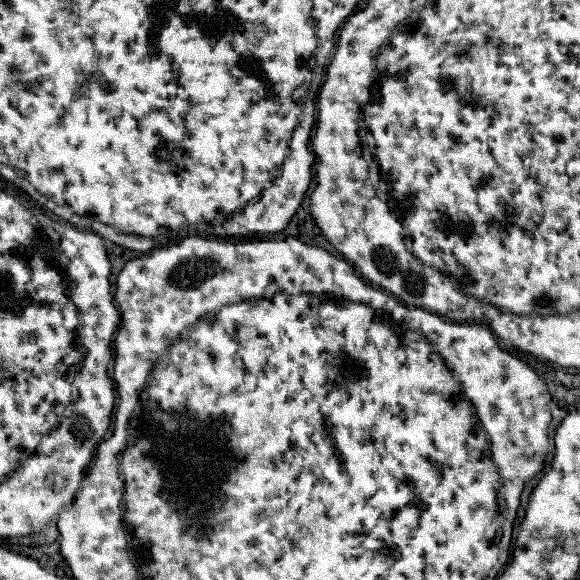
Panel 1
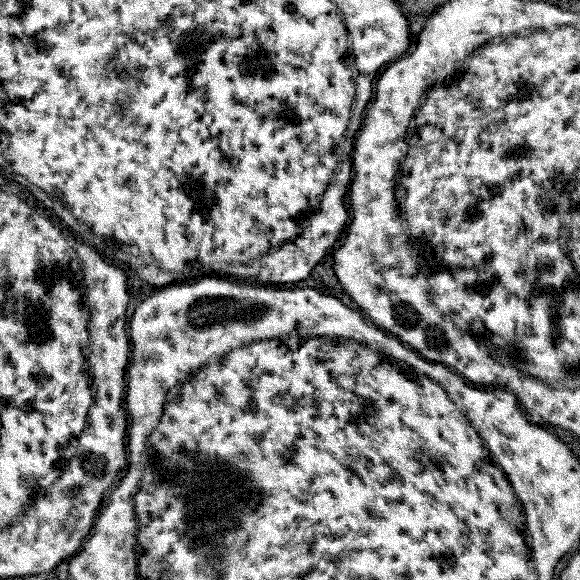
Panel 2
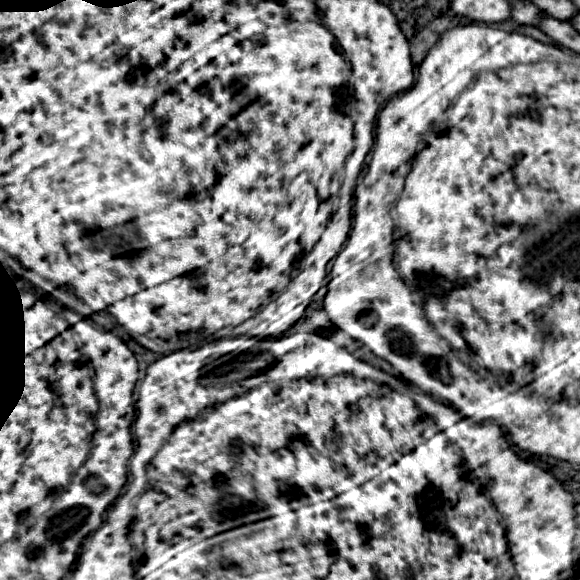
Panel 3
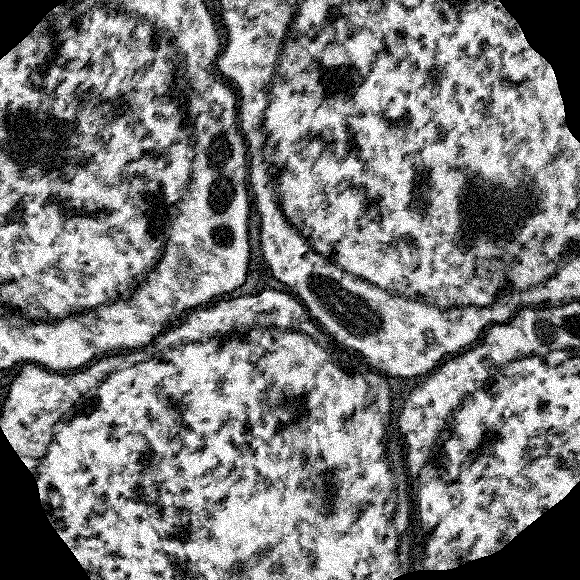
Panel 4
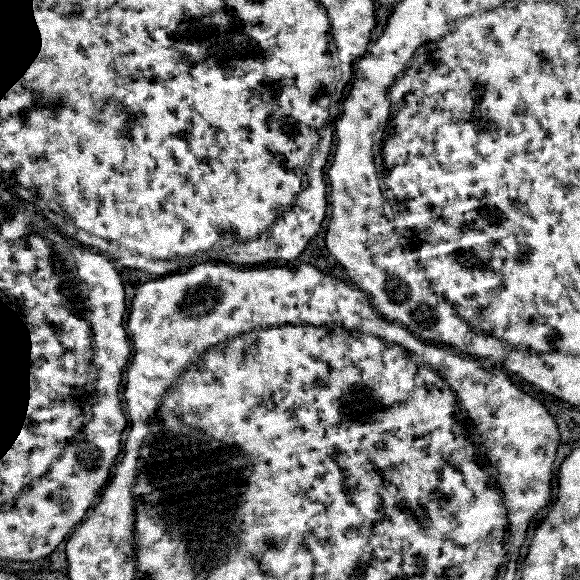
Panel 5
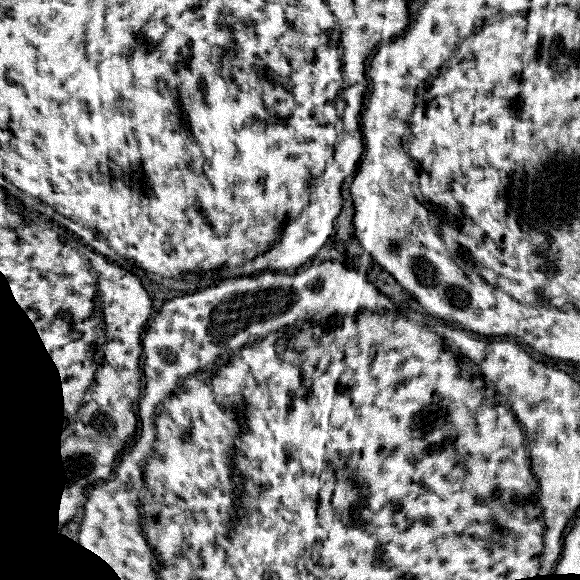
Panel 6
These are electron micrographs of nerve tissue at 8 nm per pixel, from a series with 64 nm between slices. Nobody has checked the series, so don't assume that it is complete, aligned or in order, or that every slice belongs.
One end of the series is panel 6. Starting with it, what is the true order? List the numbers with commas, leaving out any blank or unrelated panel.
6, 3, 4, 2, 1, 5

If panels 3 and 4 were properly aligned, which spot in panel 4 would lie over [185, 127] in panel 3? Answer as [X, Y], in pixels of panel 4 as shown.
[197, 510]

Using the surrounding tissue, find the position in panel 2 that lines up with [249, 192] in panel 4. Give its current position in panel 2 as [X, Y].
[385, 332]

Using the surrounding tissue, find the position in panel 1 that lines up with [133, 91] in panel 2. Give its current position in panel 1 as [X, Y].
[94, 54]

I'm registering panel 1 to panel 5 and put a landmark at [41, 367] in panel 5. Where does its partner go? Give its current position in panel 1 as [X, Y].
[32, 345]

